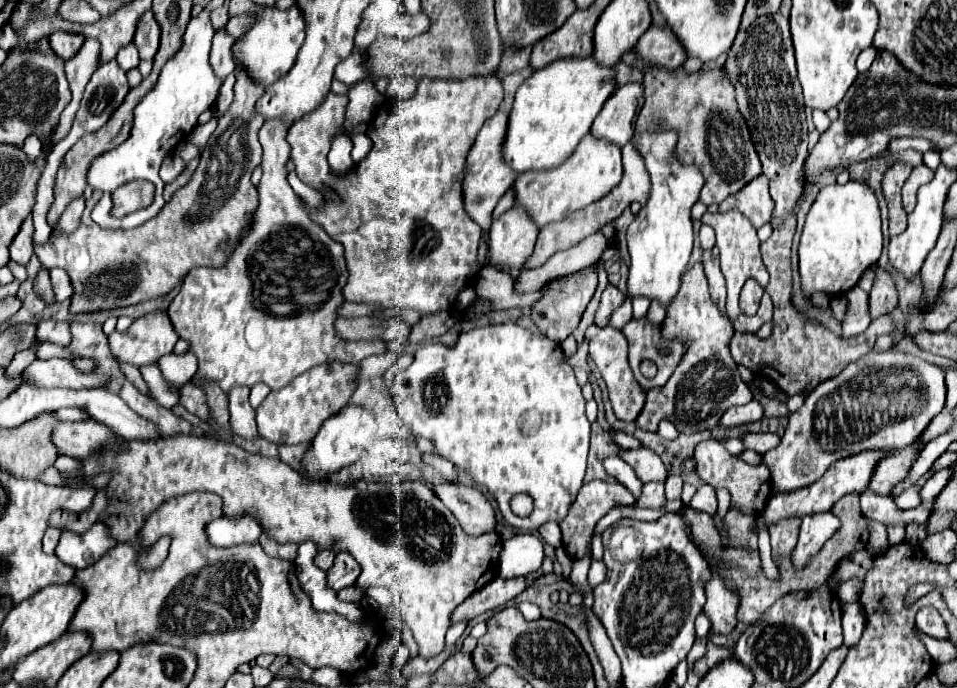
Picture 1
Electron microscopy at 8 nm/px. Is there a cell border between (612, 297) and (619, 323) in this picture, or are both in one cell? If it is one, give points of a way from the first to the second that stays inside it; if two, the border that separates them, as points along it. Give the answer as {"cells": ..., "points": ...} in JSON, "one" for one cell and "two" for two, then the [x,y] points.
{"cells":"two","points":[[608,326],[608,320],[610,319],[612,312],[618,309],[623,304],[627,296]]}

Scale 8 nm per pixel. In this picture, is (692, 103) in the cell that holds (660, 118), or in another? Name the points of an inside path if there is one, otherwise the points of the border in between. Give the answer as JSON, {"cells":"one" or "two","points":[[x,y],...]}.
{"cells":"one","points":[[676,114]]}

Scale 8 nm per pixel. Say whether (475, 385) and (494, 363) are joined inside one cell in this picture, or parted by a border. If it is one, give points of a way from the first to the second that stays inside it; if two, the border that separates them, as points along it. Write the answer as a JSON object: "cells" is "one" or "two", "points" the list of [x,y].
{"cells":"one","points":[[486,375]]}

